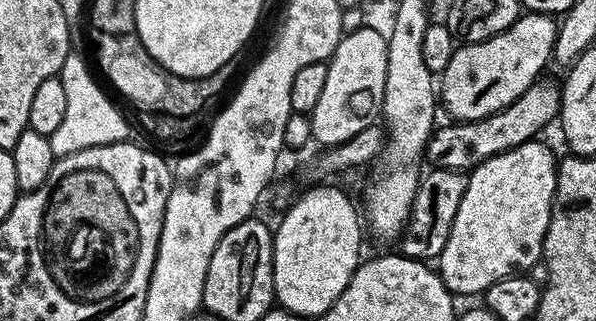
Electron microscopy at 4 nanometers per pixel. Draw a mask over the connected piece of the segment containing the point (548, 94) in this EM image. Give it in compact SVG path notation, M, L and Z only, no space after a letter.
M546 79L533 82L513 103L501 111L489 115L483 121L461 121L458 123L440 124L431 134L425 150L426 160L431 160L440 169L458 169L470 171L483 165L491 157L518 149L526 141L538 138L539 132L550 121L554 122L559 115L561 89Z

